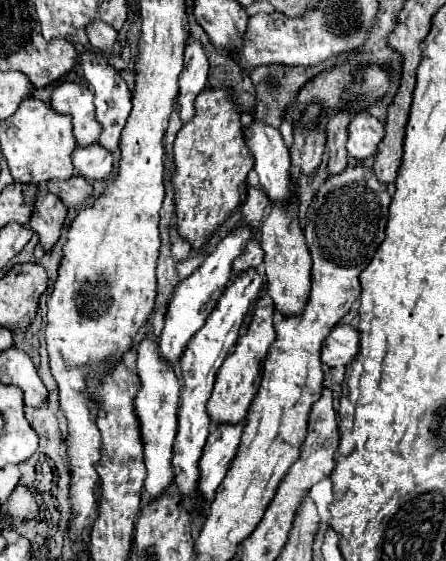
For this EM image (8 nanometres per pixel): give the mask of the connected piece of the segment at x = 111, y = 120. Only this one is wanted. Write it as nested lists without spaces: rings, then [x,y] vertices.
[[[90,50],[90,52],[84,52],[80,56],[80,66],[84,70],[84,80],[86,84],[94,90],[94,104],[96,104],[96,120],[104,126],[102,134],[100,134],[100,144],[110,150],[110,152],[118,152],[118,142],[120,142],[120,134],[122,134],[122,128],[132,112],[132,94],[126,86],[126,82],[122,80],[122,76],[116,74],[116,70],[106,62],[106,58],[96,52],[96,50]]]

